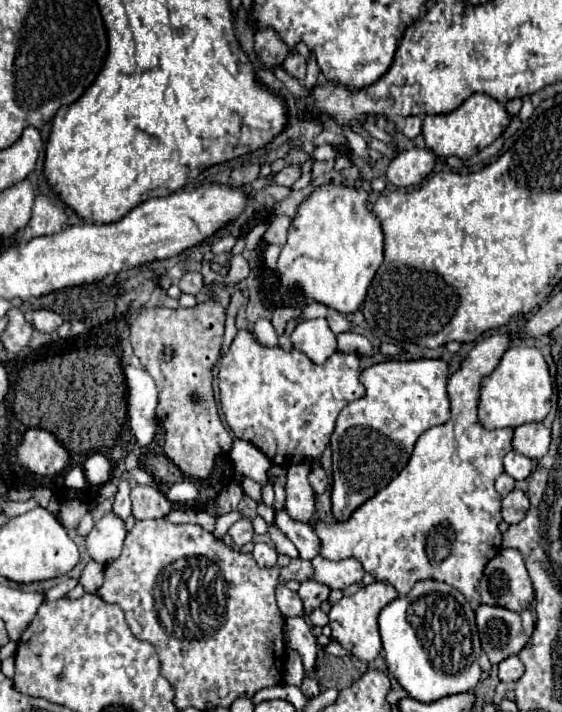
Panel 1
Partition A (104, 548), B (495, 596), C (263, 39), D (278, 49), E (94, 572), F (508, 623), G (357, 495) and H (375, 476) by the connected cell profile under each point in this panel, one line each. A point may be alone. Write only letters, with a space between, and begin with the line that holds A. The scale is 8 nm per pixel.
A
B
C D
E
F
G H

